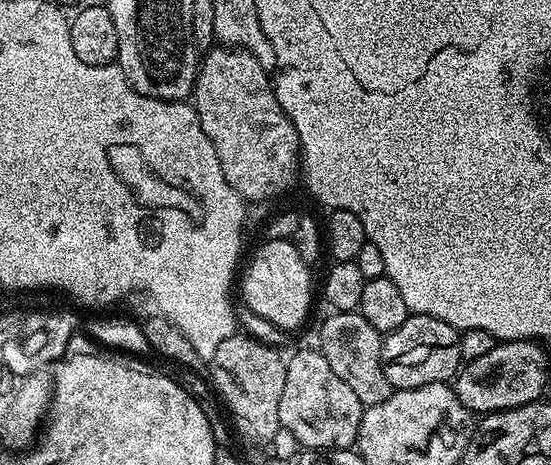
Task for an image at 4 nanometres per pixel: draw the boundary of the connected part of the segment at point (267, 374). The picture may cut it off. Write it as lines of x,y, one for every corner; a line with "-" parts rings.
236,333
217,345
217,351
209,360
210,382
226,410
230,413
234,428
253,441
272,442
279,428
279,401
286,377
286,360
271,347
257,340

